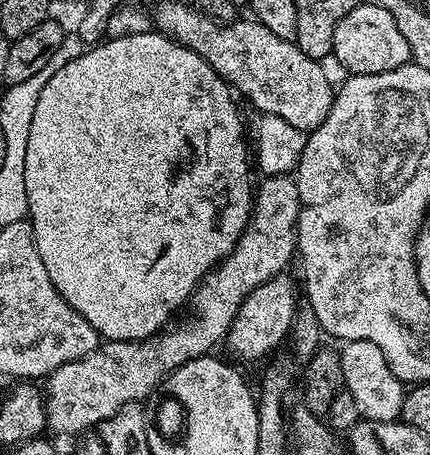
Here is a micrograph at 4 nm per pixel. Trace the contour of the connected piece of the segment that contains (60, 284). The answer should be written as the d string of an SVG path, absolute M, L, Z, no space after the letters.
M150 29L137 33L128 38L106 40L107 47L90 48L89 53L77 57L69 65L65 65L61 70L55 71L49 81L41 89L41 97L37 97L37 109L33 113L33 125L29 125L29 149L27 150L27 160L25 161L25 181L29 189L29 209L27 210L29 222L35 230L35 244L37 253L41 253L41 261L45 261L45 270L49 272L49 277L53 285L59 289L61 297L70 305L74 311L81 313L89 325L97 328L100 336L106 337L110 341L137 341L141 337L156 334L157 329L164 326L163 319L171 315L179 307L179 303L186 304L190 296L195 294L197 281L202 279L204 274L211 270L212 266L219 262L220 258L228 255L235 248L235 240L243 233L245 224L250 220L251 208L253 206L253 183L247 175L243 175L243 123L235 119L235 99L234 94L229 92L228 84L220 79L216 71L211 70L210 65L205 63L200 55L193 54L188 47L180 47L172 39L168 39L159 34L158 30Z

